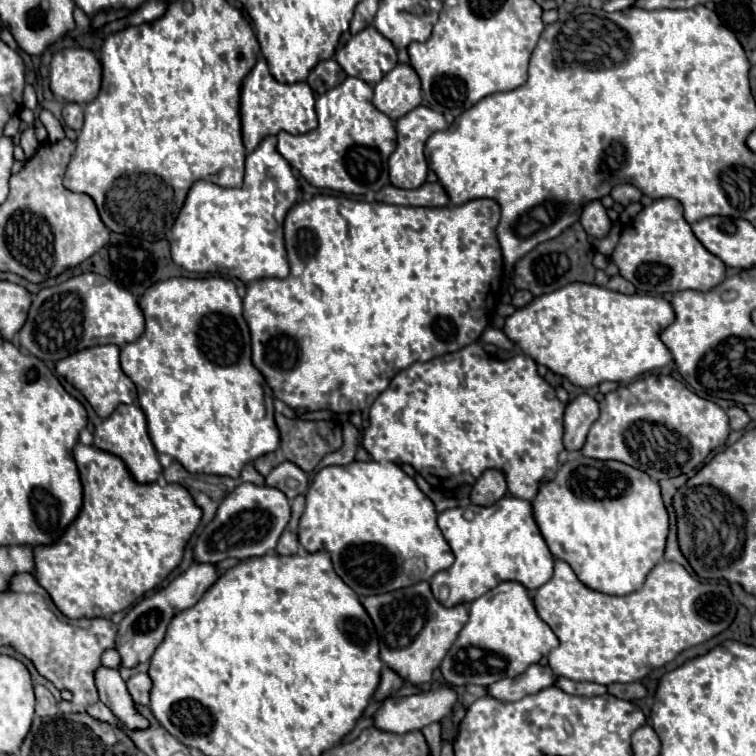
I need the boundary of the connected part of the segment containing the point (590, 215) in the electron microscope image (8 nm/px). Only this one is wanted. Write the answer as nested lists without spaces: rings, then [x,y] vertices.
[[[592,201],[584,207],[582,217],[580,217],[582,227],[586,229],[588,235],[596,237],[596,239],[604,239],[608,237],[610,229],[612,229],[612,221],[606,215],[606,209],[602,207],[600,201]]]

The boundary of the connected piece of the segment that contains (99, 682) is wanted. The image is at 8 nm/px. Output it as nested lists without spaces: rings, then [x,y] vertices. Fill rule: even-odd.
[[[100,667],[96,671],[96,687],[100,693],[100,701],[114,713],[124,731],[150,727],[150,721],[144,715],[140,715],[136,705],[132,703],[132,697],[118,669]]]

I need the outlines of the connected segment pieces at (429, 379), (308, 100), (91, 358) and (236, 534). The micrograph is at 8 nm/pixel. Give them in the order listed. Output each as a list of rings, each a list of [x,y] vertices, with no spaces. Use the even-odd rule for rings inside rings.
[[[472,343],[452,355],[442,355],[442,357],[436,357],[432,361],[426,361],[426,363],[414,363],[412,367],[400,371],[392,383],[388,385],[388,389],[376,399],[376,403],[370,407],[370,427],[364,431],[364,449],[372,455],[374,461],[392,461],[396,465],[400,463],[408,463],[412,465],[430,485],[434,487],[458,487],[462,483],[468,483],[468,485],[474,485],[476,479],[486,471],[486,469],[496,469],[496,471],[502,471],[506,473],[506,483],[508,483],[508,491],[514,495],[514,497],[522,497],[522,499],[528,499],[532,501],[538,491],[540,491],[540,485],[542,483],[548,483],[556,477],[556,471],[558,471],[558,455],[560,451],[564,449],[562,445],[562,431],[564,431],[564,425],[562,425],[562,417],[564,417],[564,403],[558,401],[556,397],[556,391],[552,389],[552,385],[548,385],[536,371],[536,361],[524,353],[516,353],[514,357],[510,359],[494,359],[492,355],[488,355],[482,345],[478,343]]]
[[[260,57],[256,67],[246,75],[244,85],[242,85],[242,99],[240,99],[242,107],[242,133],[244,133],[244,147],[248,153],[252,153],[260,141],[268,135],[278,135],[280,131],[288,131],[292,135],[298,133],[308,133],[312,129],[316,129],[318,125],[318,117],[316,117],[316,109],[314,109],[314,93],[308,87],[306,81],[300,83],[278,83],[266,65],[266,59]]]
[[[98,345],[78,351],[76,355],[70,355],[56,363],[56,373],[86,397],[86,401],[92,405],[98,417],[108,417],[120,403],[136,401],[136,385],[122,371],[118,355],[120,355],[120,347],[116,345]]]
[[[242,483],[220,503],[216,517],[206,525],[196,541],[194,555],[200,563],[220,563],[224,559],[248,559],[272,553],[284,527],[290,521],[290,499],[276,487]]]

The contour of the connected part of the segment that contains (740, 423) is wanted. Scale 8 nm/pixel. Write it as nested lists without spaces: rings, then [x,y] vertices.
[[[732,407],[732,409],[728,409],[728,417],[730,417],[732,429],[736,429],[736,431],[744,429],[744,427],[750,423],[750,417],[748,417],[748,413],[746,413],[742,407]]]

